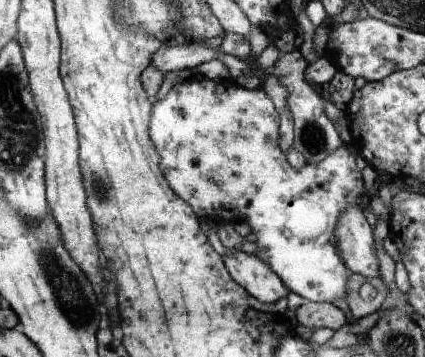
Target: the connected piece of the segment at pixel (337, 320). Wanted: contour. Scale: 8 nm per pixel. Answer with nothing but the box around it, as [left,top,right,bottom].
[296,301,348,330]

